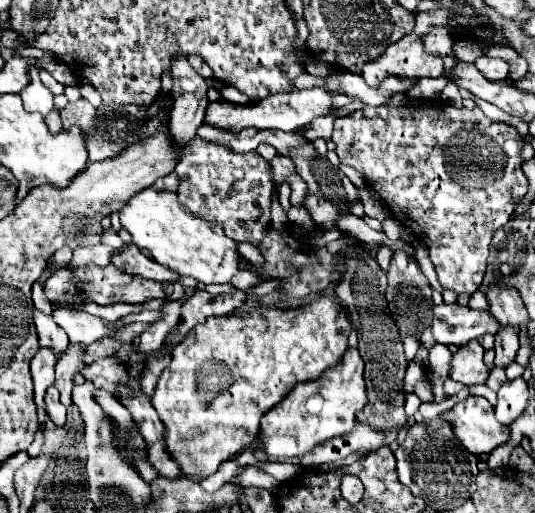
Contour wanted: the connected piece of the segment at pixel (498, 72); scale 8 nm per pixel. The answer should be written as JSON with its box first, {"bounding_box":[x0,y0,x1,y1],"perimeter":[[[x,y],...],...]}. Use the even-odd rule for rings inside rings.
{"bounding_box":[475,56,509,80],"perimeter":[[[479,56],[475,60],[475,66],[483,76],[489,80],[503,80],[509,76],[509,62],[503,58],[491,58],[491,56]]]}

